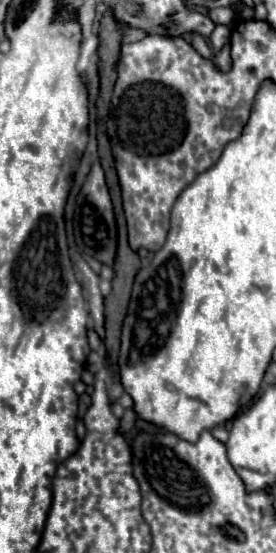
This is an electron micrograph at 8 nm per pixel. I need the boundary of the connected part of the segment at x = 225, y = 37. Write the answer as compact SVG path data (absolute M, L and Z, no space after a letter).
M218 25L216 29L214 29L214 33L212 33L212 37L210 37L210 45L212 45L212 49L214 49L214 53L218 53L228 41L230 41L230 27L226 27L226 25Z

